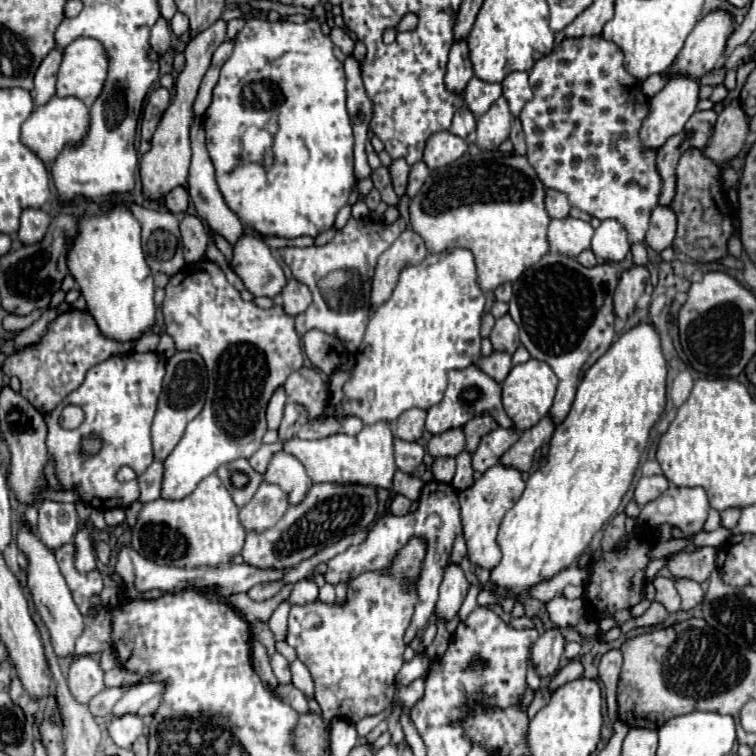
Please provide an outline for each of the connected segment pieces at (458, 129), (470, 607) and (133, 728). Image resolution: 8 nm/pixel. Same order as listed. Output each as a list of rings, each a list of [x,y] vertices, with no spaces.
[[[459,108],[453,116],[453,124],[449,128],[455,136],[461,136],[461,138],[467,138],[469,132],[475,130],[475,116],[469,112],[469,108]]]
[[[470,585],[467,596],[458,613],[461,621],[465,620],[468,615],[478,606],[477,596],[479,591],[478,586]]]
[[[123,716],[121,720],[111,720],[109,724],[109,736],[119,748],[131,748],[141,732],[143,720],[137,720],[137,716]]]

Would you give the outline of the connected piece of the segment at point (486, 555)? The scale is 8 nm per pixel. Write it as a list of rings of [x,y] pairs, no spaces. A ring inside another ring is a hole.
[[[501,464],[489,468],[473,486],[459,490],[459,504],[461,504],[461,528],[463,538],[467,544],[467,558],[473,566],[479,568],[495,568],[501,560],[501,550],[497,548],[497,530],[505,516],[505,512],[519,500],[525,490],[525,482],[521,480],[521,472],[513,468],[505,468]]]

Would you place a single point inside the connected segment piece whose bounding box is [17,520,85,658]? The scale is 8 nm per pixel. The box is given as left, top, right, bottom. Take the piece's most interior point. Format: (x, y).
(50, 593)

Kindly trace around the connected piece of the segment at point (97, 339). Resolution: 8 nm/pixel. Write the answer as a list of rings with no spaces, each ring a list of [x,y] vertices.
[[[69,310],[65,314],[59,314],[57,320],[49,324],[47,334],[41,338],[39,344],[7,356],[1,372],[7,376],[17,376],[21,382],[21,396],[25,396],[41,414],[45,414],[51,412],[69,392],[83,384],[85,372],[93,364],[99,364],[113,354],[123,354],[131,350],[131,342],[117,342],[103,336],[89,312]]]

